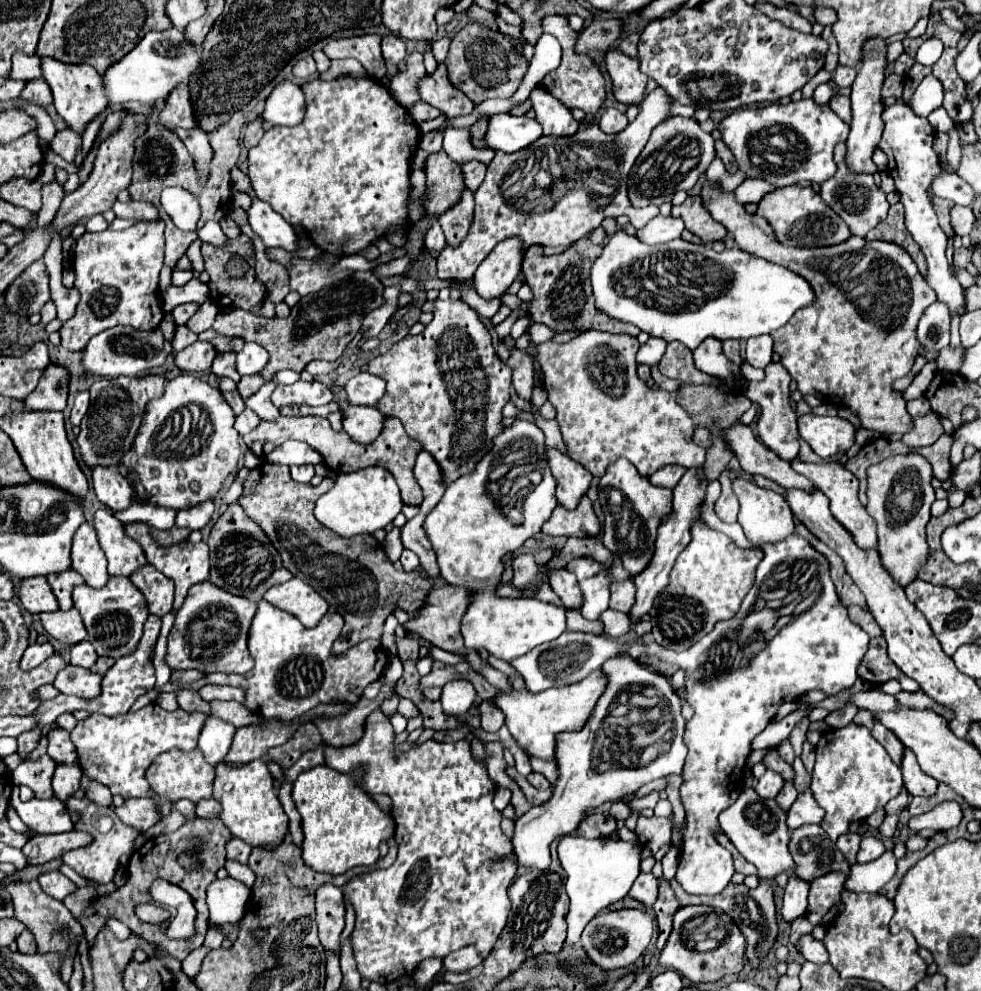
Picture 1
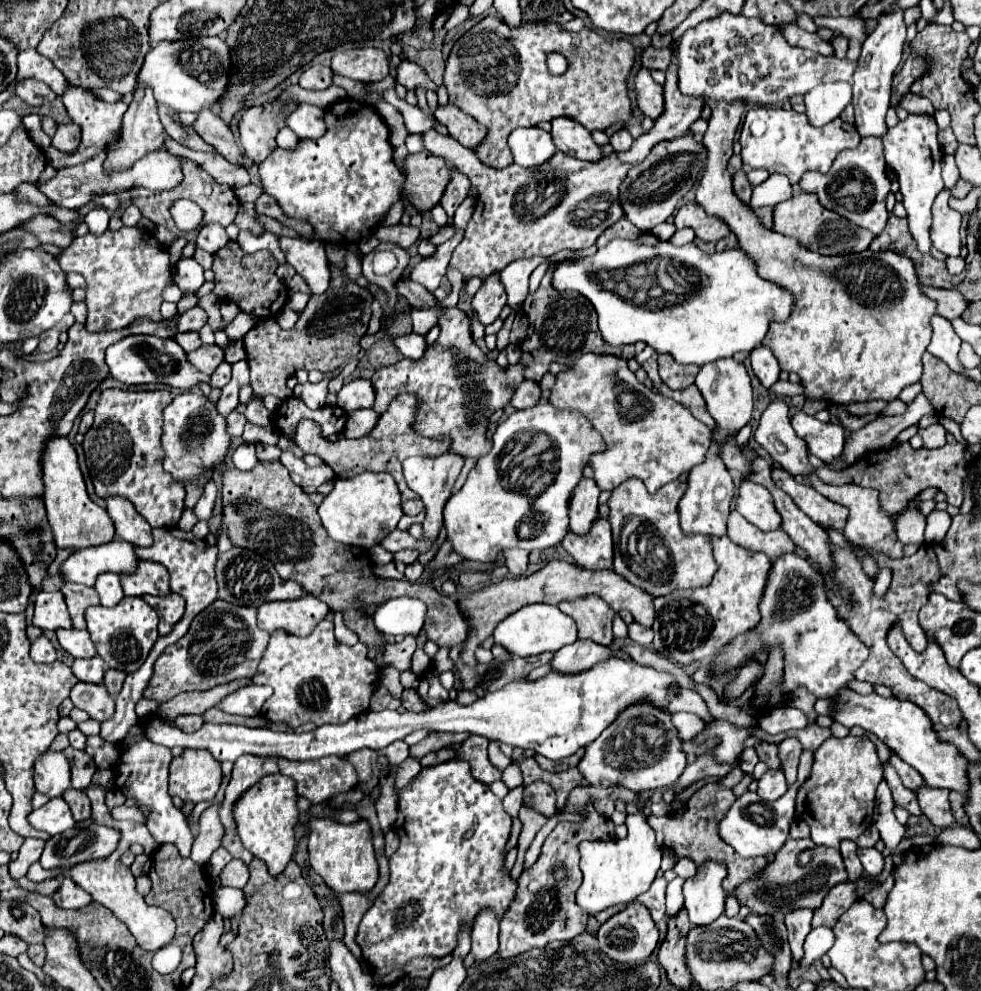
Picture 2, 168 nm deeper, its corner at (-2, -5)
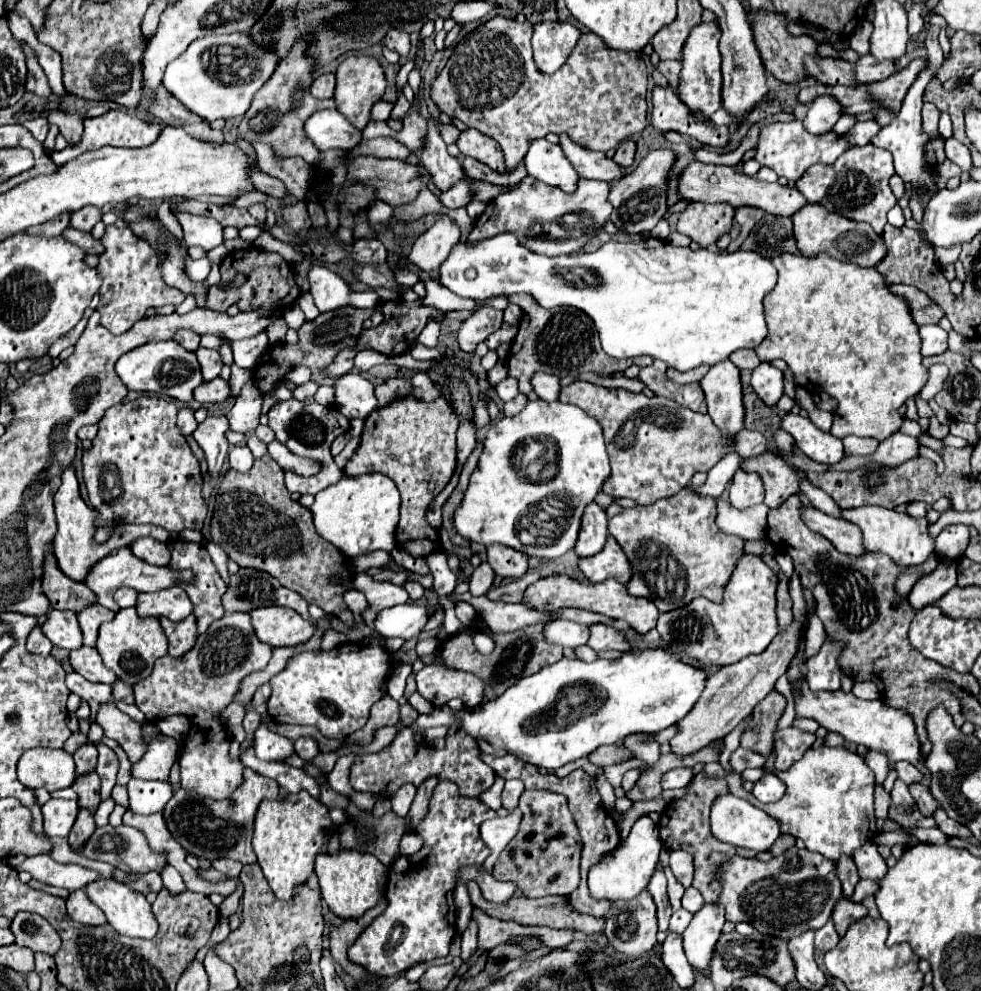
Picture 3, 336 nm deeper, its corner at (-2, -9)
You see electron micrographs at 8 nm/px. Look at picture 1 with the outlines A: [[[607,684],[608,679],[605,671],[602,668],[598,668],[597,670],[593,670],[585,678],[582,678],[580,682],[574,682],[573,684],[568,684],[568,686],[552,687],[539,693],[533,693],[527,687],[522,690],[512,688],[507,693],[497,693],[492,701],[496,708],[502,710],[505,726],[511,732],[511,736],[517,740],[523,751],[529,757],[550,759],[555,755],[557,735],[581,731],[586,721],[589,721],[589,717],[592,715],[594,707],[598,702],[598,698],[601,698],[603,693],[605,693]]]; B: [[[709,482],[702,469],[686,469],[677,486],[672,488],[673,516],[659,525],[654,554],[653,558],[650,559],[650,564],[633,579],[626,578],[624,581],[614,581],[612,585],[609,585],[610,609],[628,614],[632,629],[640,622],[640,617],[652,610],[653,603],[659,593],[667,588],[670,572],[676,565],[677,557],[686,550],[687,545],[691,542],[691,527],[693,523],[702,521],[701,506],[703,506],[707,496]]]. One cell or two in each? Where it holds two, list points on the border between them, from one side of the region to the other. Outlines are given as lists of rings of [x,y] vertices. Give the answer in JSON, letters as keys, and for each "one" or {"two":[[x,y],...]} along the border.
{"A":"one","B":{"two":[[632,579],[636,592],[635,600],[628,613]]}}

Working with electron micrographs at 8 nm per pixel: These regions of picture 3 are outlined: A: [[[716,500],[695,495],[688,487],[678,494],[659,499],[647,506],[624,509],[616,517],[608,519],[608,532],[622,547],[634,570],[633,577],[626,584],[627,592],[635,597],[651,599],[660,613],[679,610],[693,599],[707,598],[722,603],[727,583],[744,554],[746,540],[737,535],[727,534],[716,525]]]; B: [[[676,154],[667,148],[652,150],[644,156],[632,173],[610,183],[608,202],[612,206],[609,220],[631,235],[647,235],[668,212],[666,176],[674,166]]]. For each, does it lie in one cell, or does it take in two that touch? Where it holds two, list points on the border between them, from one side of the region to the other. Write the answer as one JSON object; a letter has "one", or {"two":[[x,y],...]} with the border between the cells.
{"A":"one","B":"one"}

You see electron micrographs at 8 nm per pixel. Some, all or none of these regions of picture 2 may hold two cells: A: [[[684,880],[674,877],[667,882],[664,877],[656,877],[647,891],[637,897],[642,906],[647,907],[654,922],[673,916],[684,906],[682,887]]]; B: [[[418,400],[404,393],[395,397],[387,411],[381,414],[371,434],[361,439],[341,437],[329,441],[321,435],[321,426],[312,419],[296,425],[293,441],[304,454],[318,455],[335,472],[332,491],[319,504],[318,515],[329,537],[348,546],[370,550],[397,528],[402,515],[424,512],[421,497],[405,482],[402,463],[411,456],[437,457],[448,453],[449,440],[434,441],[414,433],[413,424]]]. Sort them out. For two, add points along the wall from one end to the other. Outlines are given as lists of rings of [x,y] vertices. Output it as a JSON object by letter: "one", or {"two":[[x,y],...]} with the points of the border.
{"A":{"two":[[668,882],[665,887],[666,917]]},"B":{"two":[[336,479],[348,478],[364,471],[387,472],[396,482],[401,509],[404,514]]}}

